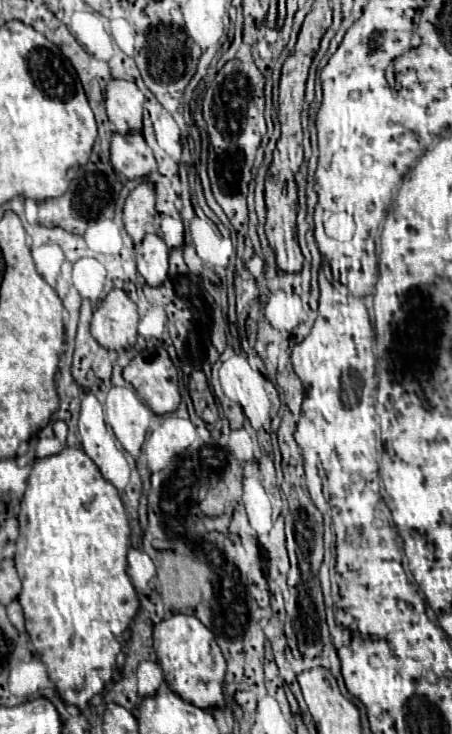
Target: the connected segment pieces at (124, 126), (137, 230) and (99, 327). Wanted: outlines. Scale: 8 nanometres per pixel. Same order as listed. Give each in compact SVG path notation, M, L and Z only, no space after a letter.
M111 79L105 93L109 121L117 133L143 131L143 103L145 97L131 81Z
M147 183L133 189L123 207L123 223L135 245L139 245L147 233L147 223L155 215L155 193Z
M113 289L93 313L91 335L105 349L131 349L137 341L137 305L123 289Z

